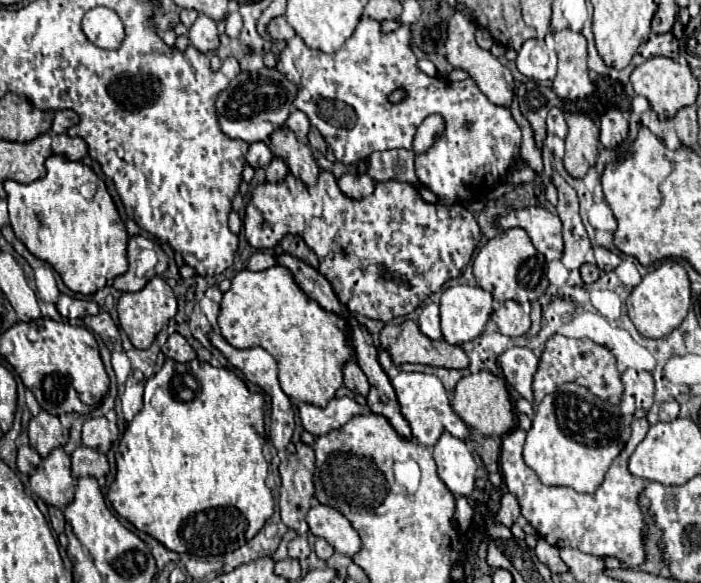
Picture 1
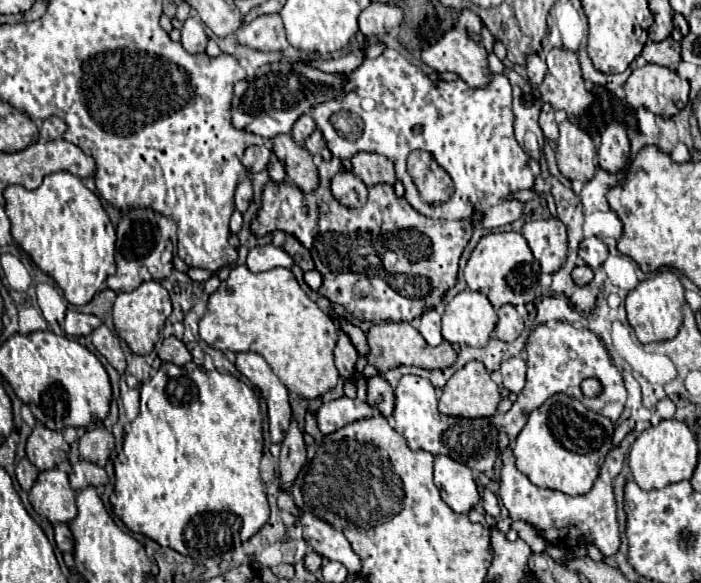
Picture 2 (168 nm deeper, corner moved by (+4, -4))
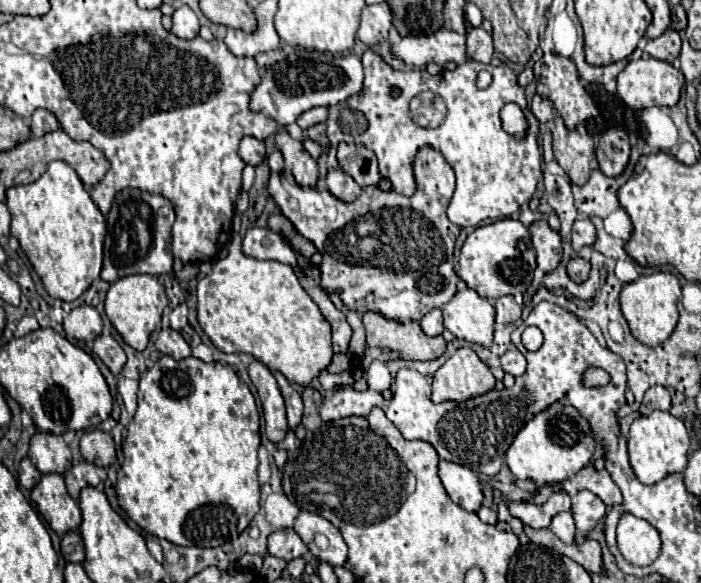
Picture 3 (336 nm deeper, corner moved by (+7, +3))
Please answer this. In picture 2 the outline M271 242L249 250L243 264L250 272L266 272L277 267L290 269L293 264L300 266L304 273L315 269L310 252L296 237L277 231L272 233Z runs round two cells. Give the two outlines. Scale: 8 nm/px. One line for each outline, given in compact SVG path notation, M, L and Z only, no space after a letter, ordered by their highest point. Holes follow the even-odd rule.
M277 231L272 233L272 243L278 248L284 250L290 258L293 260L293 264L300 266L302 272L308 273L315 269L314 261L310 252L306 247L300 243L296 237L291 234L285 234L284 232Z
M271 243L255 246L255 248L249 250L243 264L248 267L250 272L260 273L277 267L290 269L293 266L293 260L284 250Z

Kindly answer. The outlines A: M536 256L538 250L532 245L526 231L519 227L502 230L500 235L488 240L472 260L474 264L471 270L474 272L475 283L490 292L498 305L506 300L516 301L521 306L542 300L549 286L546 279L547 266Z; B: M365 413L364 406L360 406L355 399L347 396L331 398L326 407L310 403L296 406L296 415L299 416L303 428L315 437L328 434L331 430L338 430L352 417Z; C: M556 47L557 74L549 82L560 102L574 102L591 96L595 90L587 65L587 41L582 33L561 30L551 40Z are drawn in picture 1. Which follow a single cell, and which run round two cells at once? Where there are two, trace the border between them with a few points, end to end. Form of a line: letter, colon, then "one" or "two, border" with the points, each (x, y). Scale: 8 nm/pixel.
A: one
B: one
C: one

